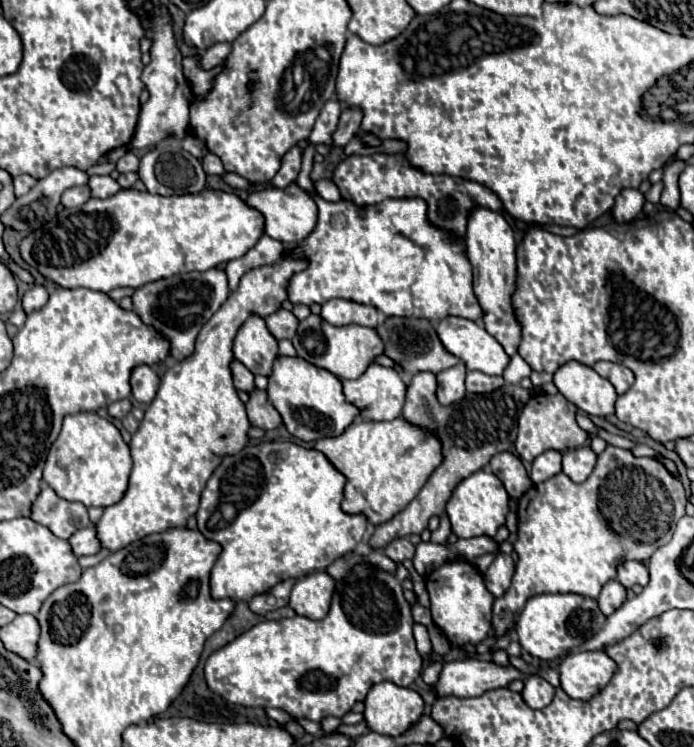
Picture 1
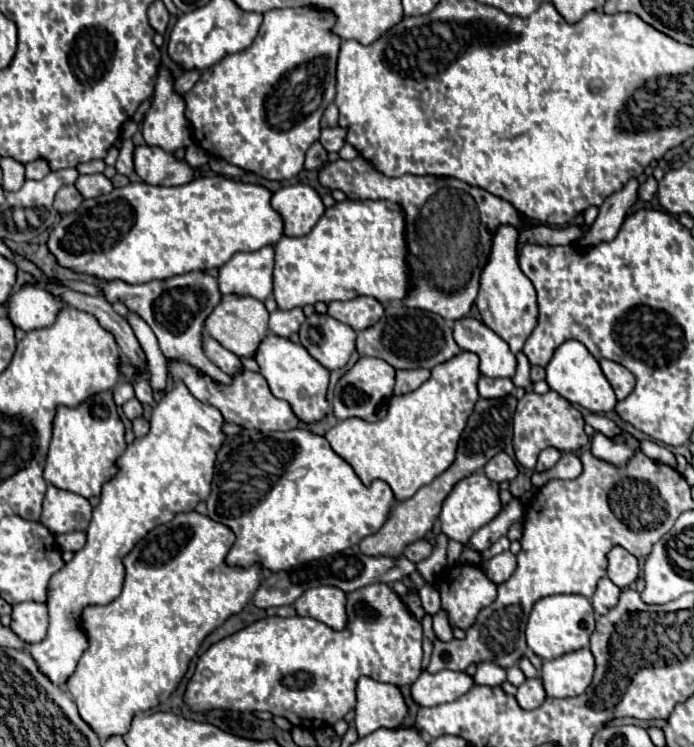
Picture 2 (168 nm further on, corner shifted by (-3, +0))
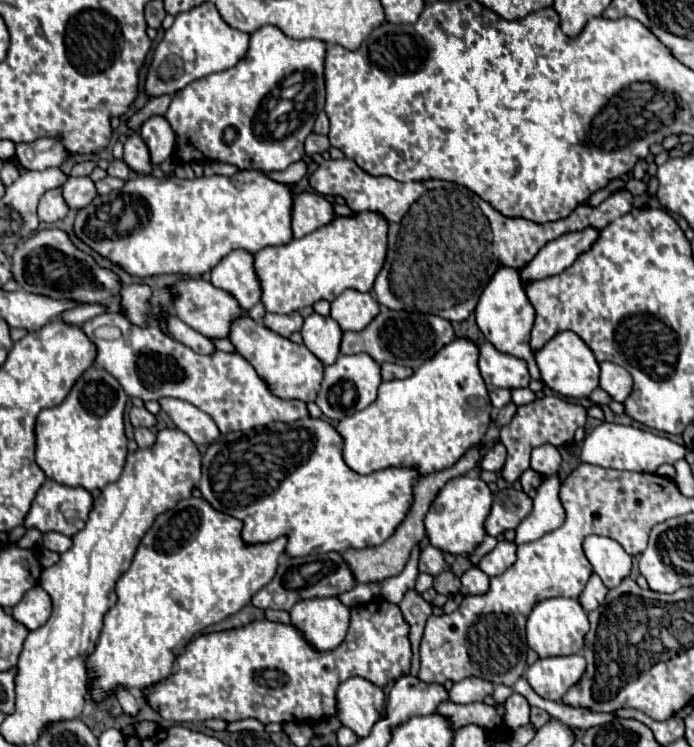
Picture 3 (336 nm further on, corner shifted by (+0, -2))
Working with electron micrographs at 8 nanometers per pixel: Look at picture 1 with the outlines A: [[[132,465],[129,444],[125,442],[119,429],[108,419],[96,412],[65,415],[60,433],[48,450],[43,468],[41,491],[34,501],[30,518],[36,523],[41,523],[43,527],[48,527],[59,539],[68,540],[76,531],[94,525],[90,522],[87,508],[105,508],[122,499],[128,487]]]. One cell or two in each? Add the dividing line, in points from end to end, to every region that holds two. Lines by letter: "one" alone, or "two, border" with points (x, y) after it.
A: two, border (42, 480), (59, 496), (68, 500), (78, 500), (87, 507)

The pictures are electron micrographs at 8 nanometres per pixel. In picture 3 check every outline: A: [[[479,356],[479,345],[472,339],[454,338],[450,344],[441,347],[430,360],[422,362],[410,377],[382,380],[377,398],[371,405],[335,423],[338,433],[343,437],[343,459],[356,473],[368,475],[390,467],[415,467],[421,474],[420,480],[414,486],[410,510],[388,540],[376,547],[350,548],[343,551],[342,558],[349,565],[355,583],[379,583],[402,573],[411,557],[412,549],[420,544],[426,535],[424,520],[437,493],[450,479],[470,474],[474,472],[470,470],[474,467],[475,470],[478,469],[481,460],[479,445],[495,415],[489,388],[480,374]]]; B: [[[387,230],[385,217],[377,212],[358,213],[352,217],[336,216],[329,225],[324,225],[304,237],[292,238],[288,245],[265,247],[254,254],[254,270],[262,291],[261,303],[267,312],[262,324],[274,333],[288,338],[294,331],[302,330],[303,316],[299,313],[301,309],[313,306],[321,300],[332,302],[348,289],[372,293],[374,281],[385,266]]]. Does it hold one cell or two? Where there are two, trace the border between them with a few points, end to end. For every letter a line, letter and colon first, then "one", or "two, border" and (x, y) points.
A: two, border (478, 446), (475, 445), (468, 448), (451, 465), (421, 476)
B: two, border (267, 312), (287, 313), (294, 310), (298, 312)

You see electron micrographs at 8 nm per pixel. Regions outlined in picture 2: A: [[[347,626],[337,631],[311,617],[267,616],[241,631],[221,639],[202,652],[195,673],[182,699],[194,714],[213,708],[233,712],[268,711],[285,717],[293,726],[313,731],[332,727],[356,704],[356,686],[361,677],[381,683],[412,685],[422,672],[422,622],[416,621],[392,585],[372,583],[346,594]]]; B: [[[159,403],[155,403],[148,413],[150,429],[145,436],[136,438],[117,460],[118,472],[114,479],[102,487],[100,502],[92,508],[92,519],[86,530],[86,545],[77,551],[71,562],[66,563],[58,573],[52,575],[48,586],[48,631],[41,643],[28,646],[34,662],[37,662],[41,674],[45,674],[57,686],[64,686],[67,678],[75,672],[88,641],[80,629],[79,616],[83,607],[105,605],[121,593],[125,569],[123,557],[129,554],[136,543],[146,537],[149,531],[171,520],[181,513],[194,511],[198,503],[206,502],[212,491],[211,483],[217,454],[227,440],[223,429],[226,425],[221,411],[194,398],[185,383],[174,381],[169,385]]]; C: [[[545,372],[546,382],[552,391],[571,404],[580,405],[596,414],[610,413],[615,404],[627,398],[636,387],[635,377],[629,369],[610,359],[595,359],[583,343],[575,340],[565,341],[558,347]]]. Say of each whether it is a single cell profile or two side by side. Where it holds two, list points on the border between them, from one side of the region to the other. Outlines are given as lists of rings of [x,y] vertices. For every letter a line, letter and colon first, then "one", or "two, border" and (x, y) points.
A: one
B: one
C: two, border (598, 360), (597, 362), (602, 374), (610, 384), (618, 400)

